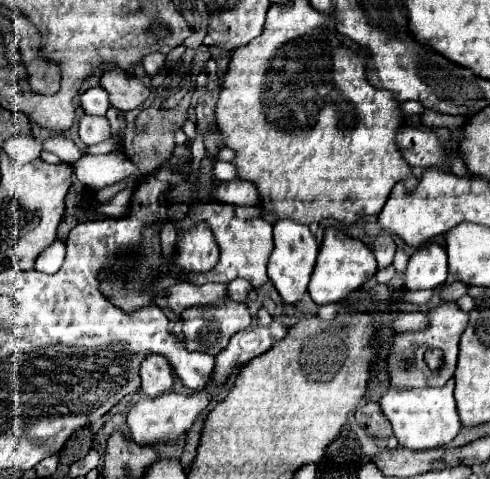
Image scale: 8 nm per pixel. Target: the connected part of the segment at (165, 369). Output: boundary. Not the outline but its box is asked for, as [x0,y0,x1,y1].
[140,354,172,396]

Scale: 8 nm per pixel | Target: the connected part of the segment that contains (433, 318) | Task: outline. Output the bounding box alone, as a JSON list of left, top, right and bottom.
[386,302,468,390]

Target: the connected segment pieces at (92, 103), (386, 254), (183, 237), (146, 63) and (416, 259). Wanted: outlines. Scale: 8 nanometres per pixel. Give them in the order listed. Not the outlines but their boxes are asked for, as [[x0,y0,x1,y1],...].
[[80,86,110,116],[372,232,396,268],[176,224,218,272],[142,52,166,76],[404,244,448,290]]

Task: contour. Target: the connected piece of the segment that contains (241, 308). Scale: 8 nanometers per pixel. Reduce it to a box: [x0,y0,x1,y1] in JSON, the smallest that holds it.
[182,298,252,356]

